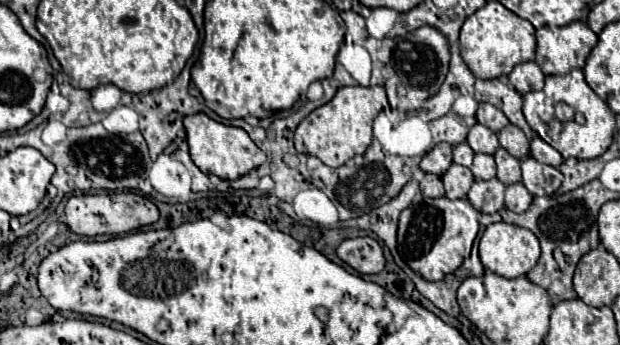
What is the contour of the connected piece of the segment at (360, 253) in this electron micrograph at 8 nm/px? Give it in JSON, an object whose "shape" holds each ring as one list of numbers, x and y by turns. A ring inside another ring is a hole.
{"shape":[[372,237,346,239,338,247,336,253,346,265,350,265,352,269,356,269,362,275,380,273,384,269,384,263,386,263,380,243,376,239,372,239]]}

